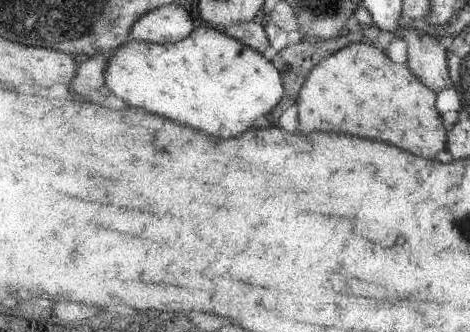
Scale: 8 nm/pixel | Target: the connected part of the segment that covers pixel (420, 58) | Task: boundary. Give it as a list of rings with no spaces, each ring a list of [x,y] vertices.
[[[405,28],[404,38],[408,42],[408,65],[433,89],[441,92],[445,88],[453,88],[448,63],[448,48],[432,34],[424,34],[419,30]]]

